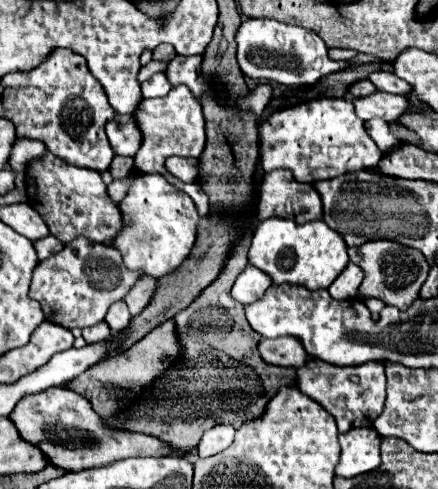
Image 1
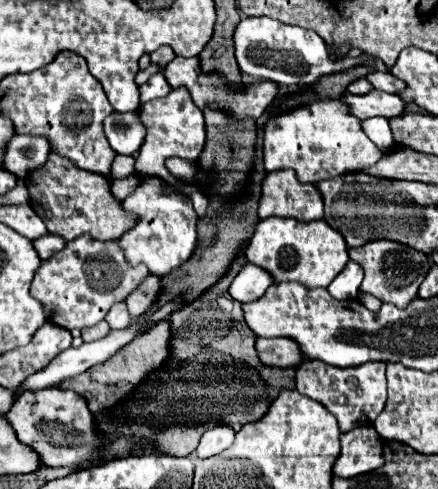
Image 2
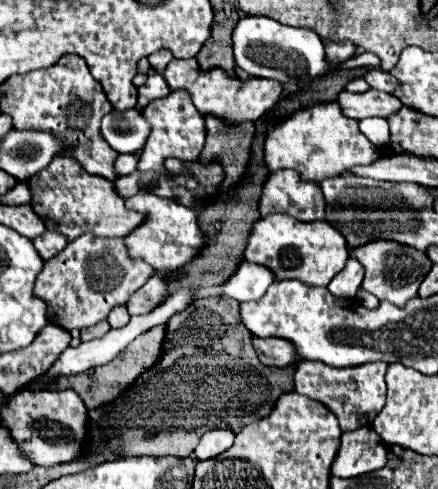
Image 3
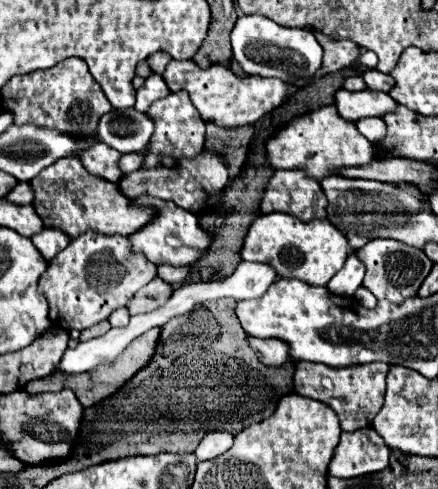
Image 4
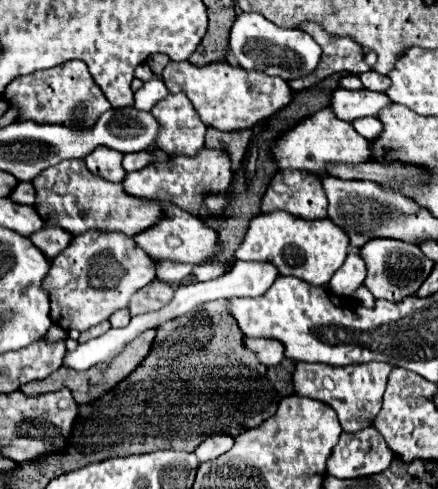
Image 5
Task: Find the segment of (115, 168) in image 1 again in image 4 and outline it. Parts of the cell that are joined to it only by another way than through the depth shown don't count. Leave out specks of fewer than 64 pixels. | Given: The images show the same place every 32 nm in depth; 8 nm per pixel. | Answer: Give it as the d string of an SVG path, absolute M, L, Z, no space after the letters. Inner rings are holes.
M126 154L126 156L120 158L120 170L122 170L122 174L138 170L140 164L142 164L142 154Z

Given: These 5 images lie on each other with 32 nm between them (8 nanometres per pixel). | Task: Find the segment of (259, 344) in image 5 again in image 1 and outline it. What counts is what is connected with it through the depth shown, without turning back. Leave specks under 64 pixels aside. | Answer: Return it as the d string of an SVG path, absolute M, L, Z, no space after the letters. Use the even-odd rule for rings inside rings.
M286 336L286 338L264 338L258 346L260 354L268 364L276 366L292 366L302 368L308 362L308 354L304 352L304 346L300 340Z

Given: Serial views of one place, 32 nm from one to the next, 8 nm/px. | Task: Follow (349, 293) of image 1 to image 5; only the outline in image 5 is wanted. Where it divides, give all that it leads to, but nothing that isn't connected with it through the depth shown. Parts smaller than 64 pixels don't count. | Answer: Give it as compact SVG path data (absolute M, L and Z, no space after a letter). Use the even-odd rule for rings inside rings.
M350 250L346 262L342 264L342 268L332 276L330 280L330 290L338 296L352 296L352 292L362 286L366 278L366 266L364 260L360 258L358 250Z

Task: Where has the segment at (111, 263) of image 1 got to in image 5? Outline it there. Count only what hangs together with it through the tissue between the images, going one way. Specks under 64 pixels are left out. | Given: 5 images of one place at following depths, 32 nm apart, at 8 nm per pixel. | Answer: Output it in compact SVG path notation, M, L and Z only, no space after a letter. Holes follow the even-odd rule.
M84 232L80 236L76 236L66 250L62 250L54 260L52 266L48 270L48 274L44 276L44 292L48 292L50 296L50 318L52 324L62 328L62 330L88 330L94 324L100 324L102 320L108 320L116 310L126 308L128 300L134 292L138 292L140 288L144 288L146 284L150 284L156 278L156 266L154 262L146 256L144 250L136 248L132 238L120 234L120 232Z

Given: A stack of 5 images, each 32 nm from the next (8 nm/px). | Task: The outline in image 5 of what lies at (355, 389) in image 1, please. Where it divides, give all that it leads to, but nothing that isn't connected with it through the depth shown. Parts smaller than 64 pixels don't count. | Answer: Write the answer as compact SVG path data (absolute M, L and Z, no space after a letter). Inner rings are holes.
M296 362L294 372L294 390L298 396L308 396L320 400L334 408L344 432L358 432L362 428L372 426L376 414L382 408L382 396L386 390L386 380L390 374L390 364L354 364L354 366L328 366L328 364L310 364L310 362Z

